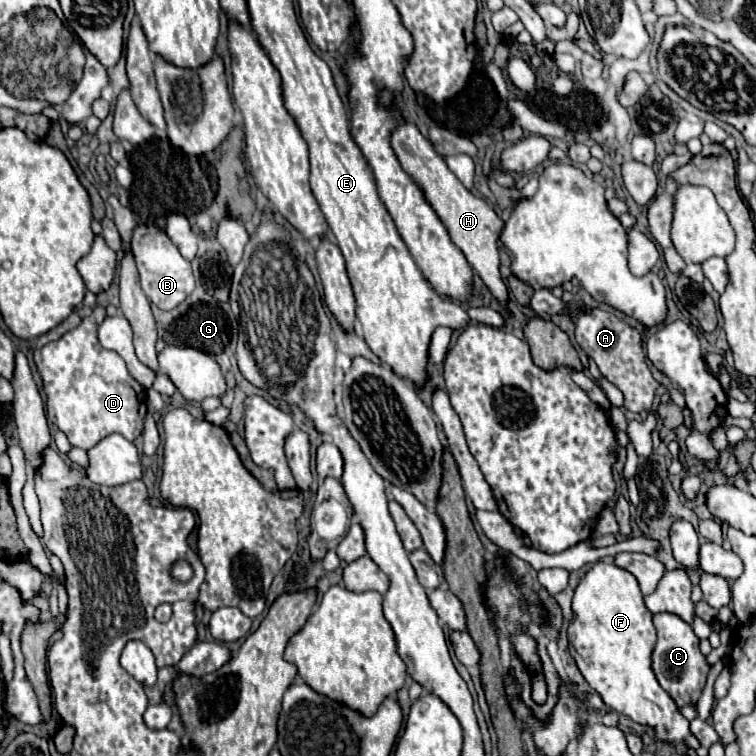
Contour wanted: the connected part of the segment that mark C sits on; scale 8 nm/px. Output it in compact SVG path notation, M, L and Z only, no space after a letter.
M669 612L655 614L653 624L657 628L657 644L653 648L651 666L653 666L657 682L679 706L697 704L697 700L705 688L707 674L709 674L707 658L699 650L699 638L695 636L691 624L687 624L685 620L681 620L675 614L669 614Z

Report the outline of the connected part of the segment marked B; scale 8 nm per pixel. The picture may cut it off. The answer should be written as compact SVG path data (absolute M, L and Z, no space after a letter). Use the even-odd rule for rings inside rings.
M139 224L133 230L131 252L141 274L141 288L159 310L173 310L193 292L195 280L191 272L191 262L179 254L179 248L169 240L169 236L161 228Z

